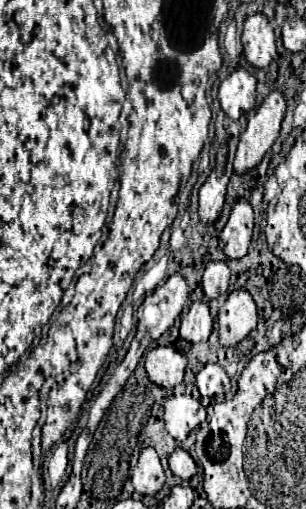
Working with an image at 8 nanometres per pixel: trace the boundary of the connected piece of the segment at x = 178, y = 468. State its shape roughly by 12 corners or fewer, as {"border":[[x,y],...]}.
{"border":[[180,447],[168,457],[178,481],[188,481],[198,471],[194,459]]}

